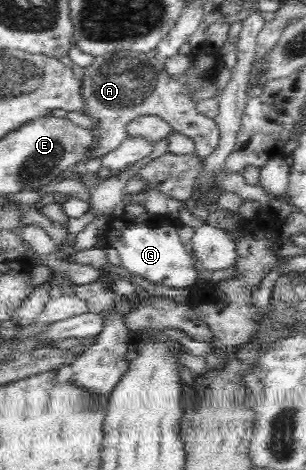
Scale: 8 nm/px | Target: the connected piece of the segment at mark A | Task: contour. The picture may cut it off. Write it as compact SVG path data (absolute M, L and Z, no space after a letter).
M207 43L190 51L190 57L188 68L172 77L165 71L163 62L147 53L125 50L95 56L91 64L83 68L83 108L80 111L94 123L94 128L89 130L93 145L79 162L67 170L78 172L90 160L101 160L108 152L114 151L127 136L126 124L145 115L158 116L168 122L173 131L193 140L196 144L194 154L202 159L207 158L219 144L219 125L196 109L201 99L195 93L216 77L217 68L223 61L219 52Z

